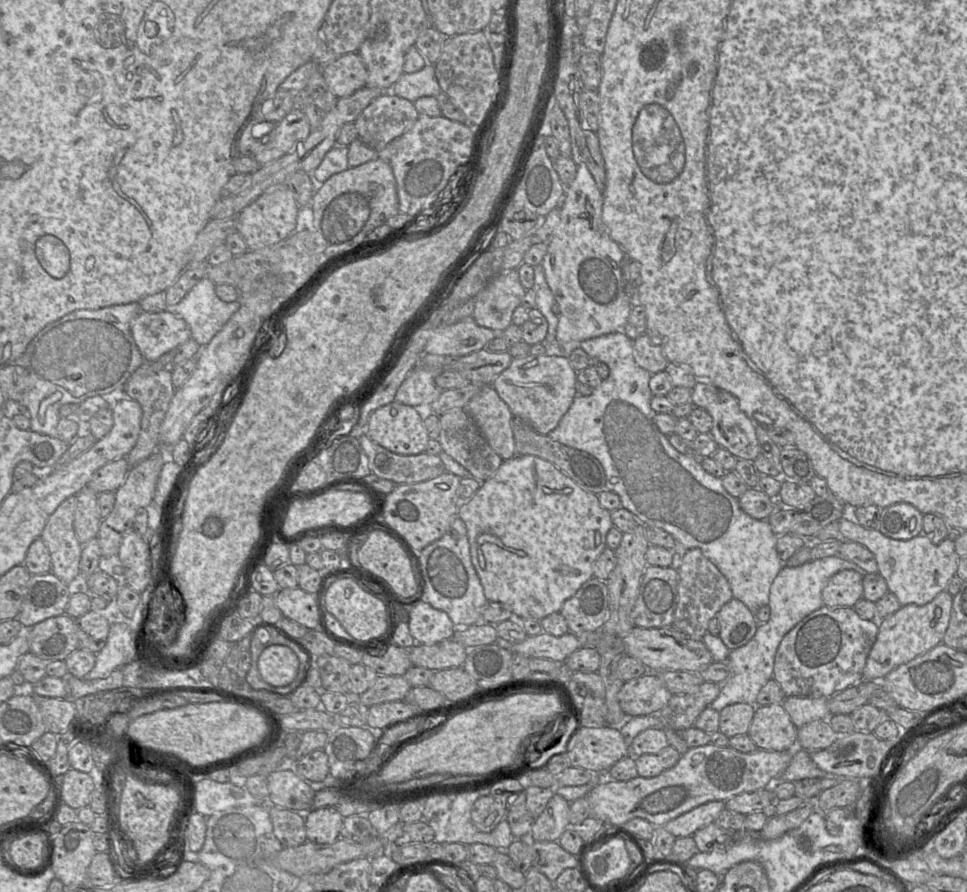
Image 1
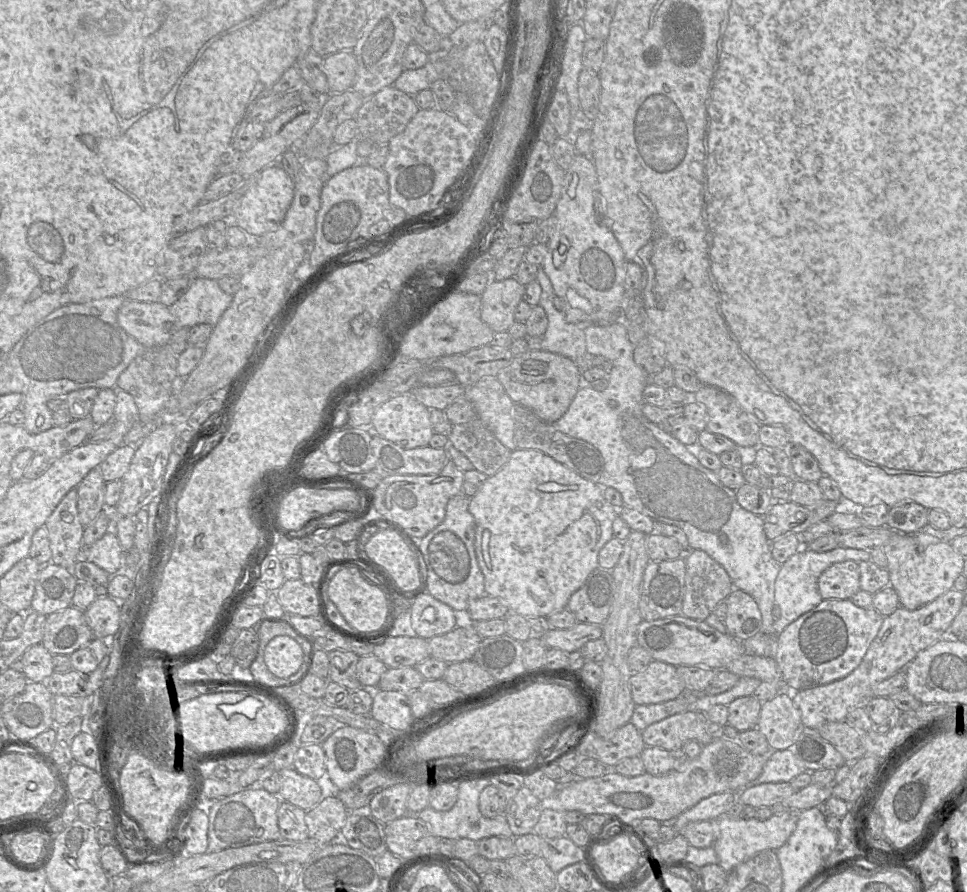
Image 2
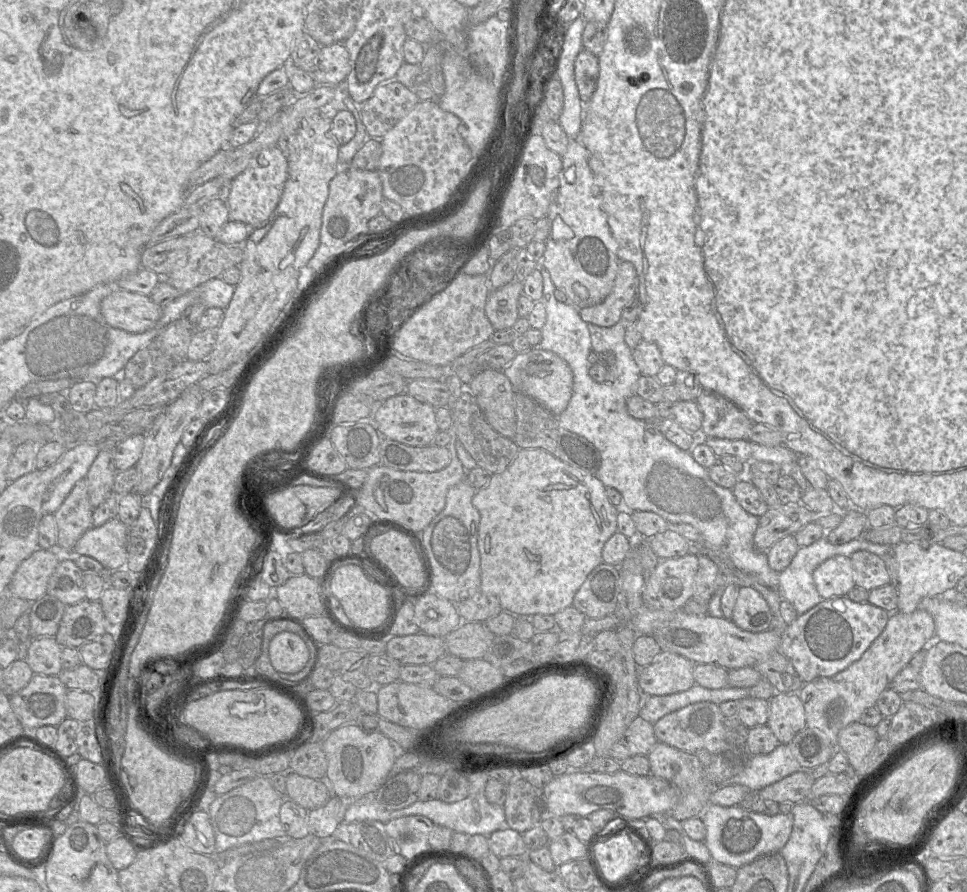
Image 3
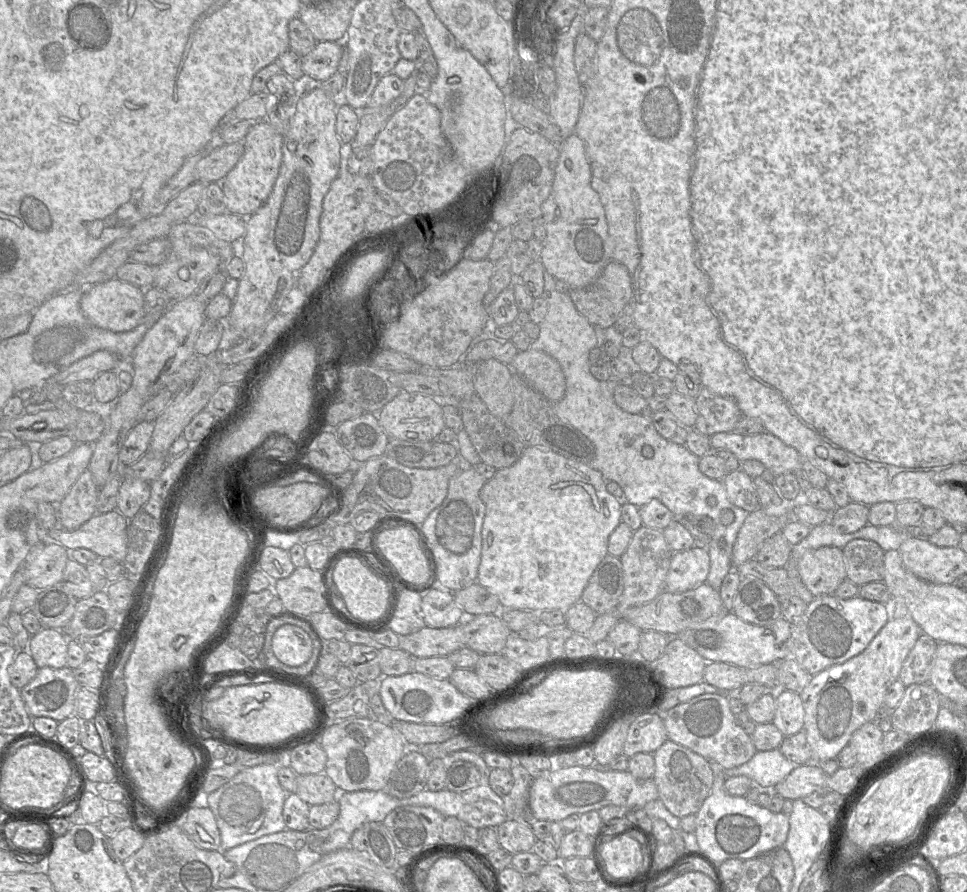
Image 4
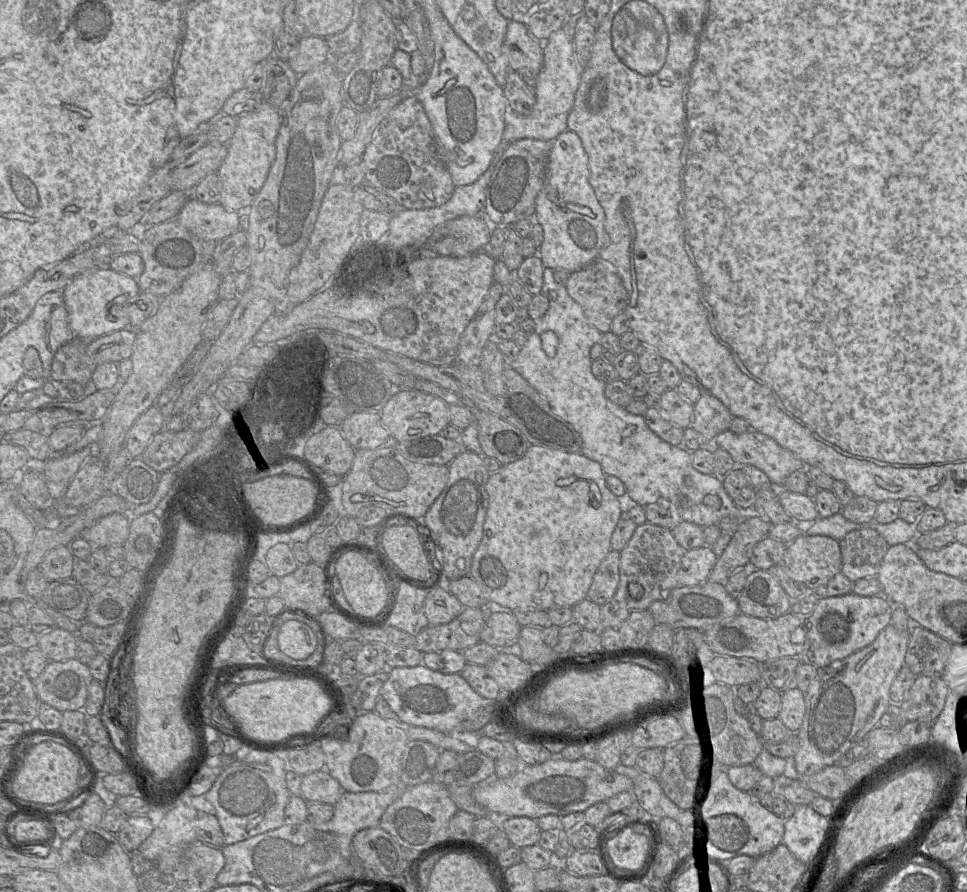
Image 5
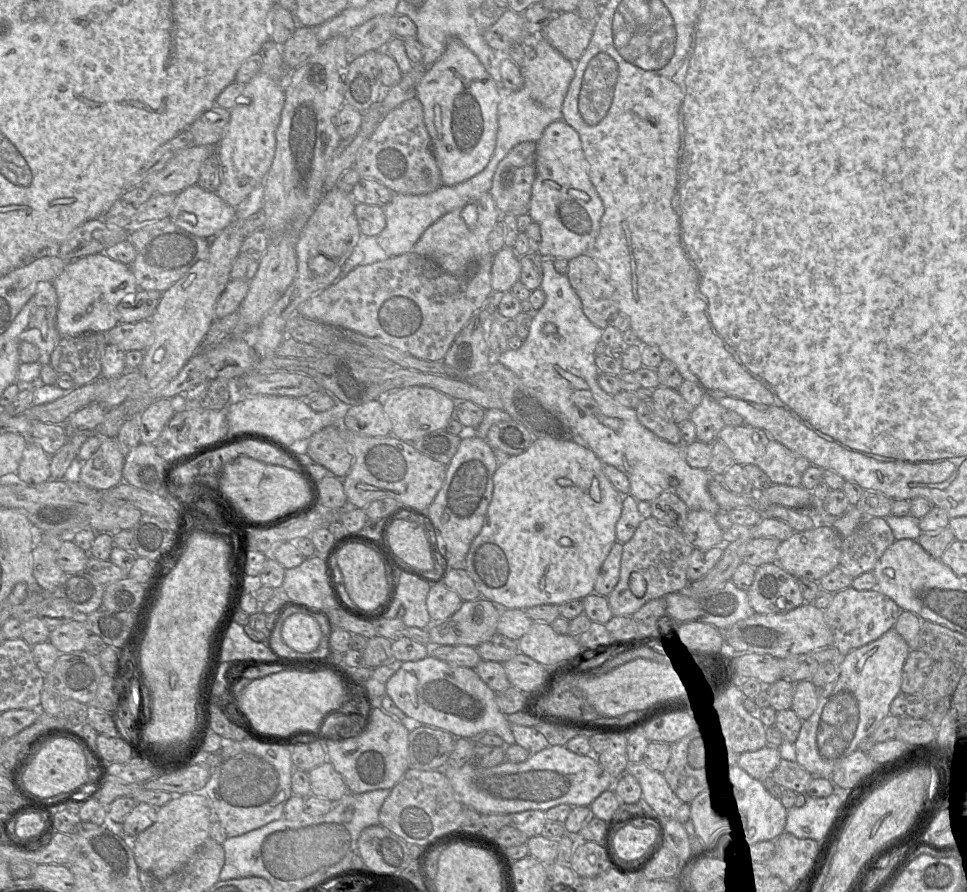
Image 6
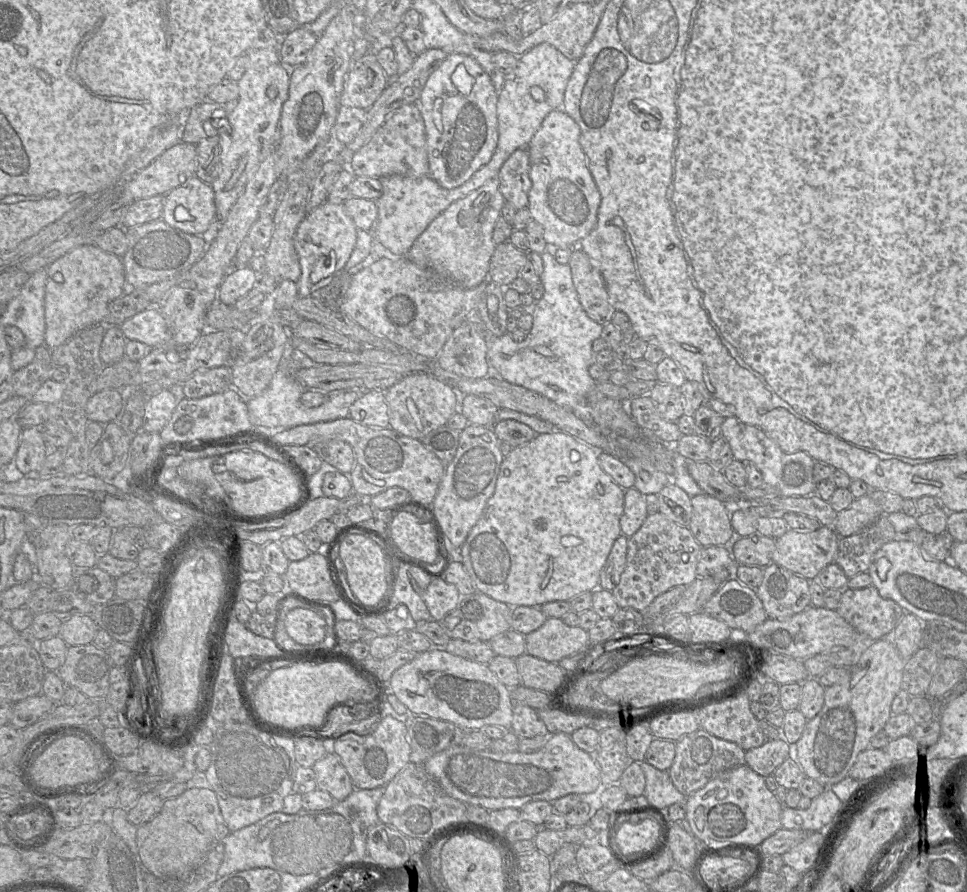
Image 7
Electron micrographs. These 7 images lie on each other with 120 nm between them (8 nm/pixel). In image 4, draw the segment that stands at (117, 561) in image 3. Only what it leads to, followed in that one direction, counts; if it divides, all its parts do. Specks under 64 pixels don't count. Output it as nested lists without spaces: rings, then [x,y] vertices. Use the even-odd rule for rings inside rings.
[[[117,509],[96,513],[73,531],[61,527],[46,531],[40,526],[43,544],[59,543],[67,550],[85,548],[99,558],[110,557],[122,562],[127,553],[129,520]]]

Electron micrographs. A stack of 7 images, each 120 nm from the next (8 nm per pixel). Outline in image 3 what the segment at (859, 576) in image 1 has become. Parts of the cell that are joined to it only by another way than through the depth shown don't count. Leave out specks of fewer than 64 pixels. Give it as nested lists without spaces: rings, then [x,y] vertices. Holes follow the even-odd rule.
[[[837,555],[827,559],[814,570],[813,580],[822,599],[846,596],[855,587],[850,557]]]

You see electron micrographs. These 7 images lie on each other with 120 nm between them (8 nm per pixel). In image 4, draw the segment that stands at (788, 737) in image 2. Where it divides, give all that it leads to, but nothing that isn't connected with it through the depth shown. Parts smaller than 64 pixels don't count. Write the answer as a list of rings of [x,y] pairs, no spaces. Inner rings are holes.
[[[780,689],[775,697],[775,715],[772,723],[784,736],[791,736],[803,729],[805,711],[800,694]]]

